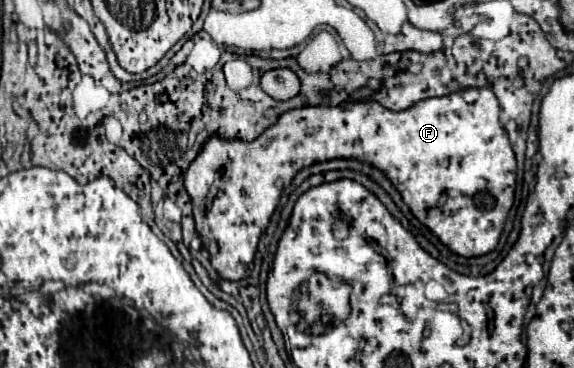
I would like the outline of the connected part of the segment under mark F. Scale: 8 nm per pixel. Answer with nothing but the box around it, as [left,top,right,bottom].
[184,88,516,282]

